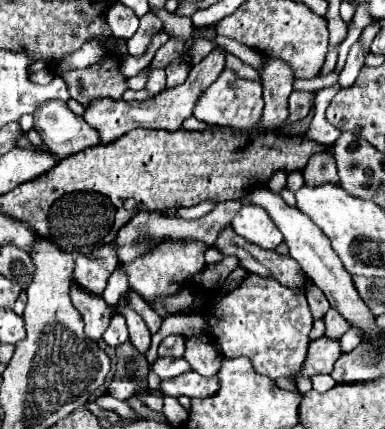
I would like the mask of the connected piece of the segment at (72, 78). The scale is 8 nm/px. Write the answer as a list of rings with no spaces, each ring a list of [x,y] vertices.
[[[104,56],[100,64],[88,66],[84,70],[60,72],[60,78],[66,82],[70,96],[84,108],[92,100],[100,98],[122,100],[122,94],[128,90],[128,78],[120,72],[120,62],[122,60],[118,56]]]

